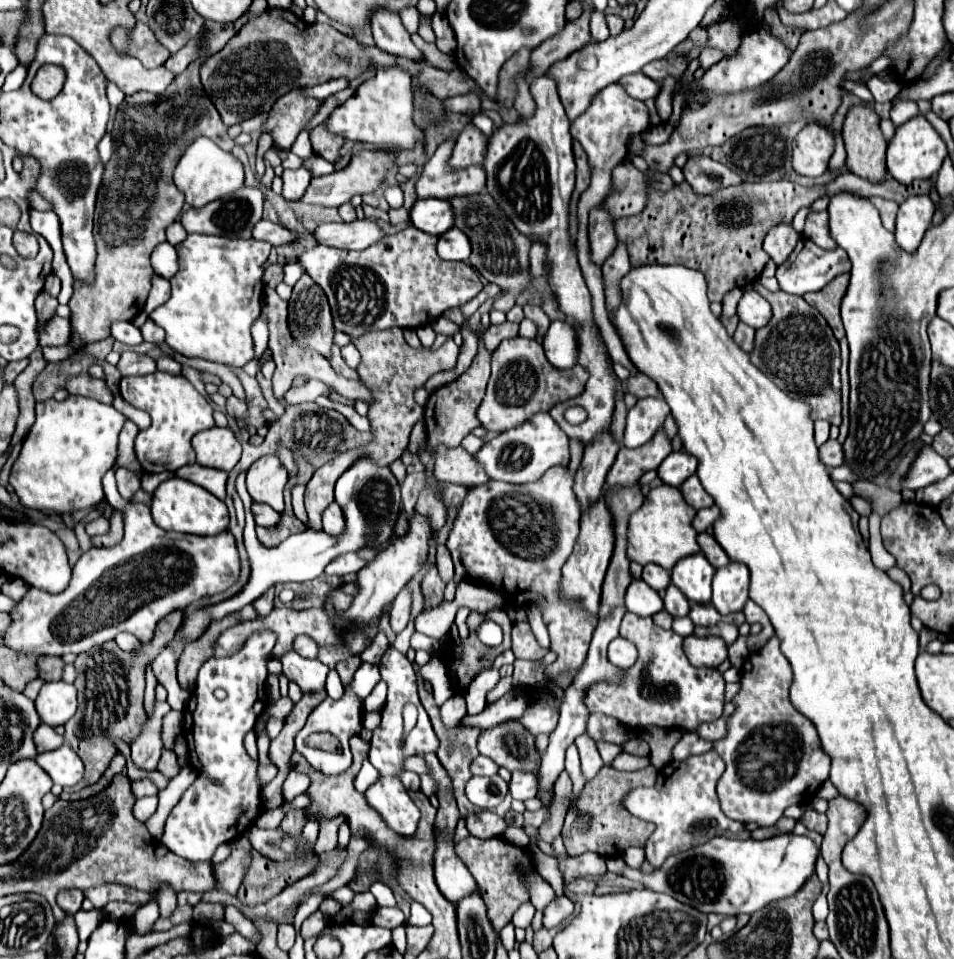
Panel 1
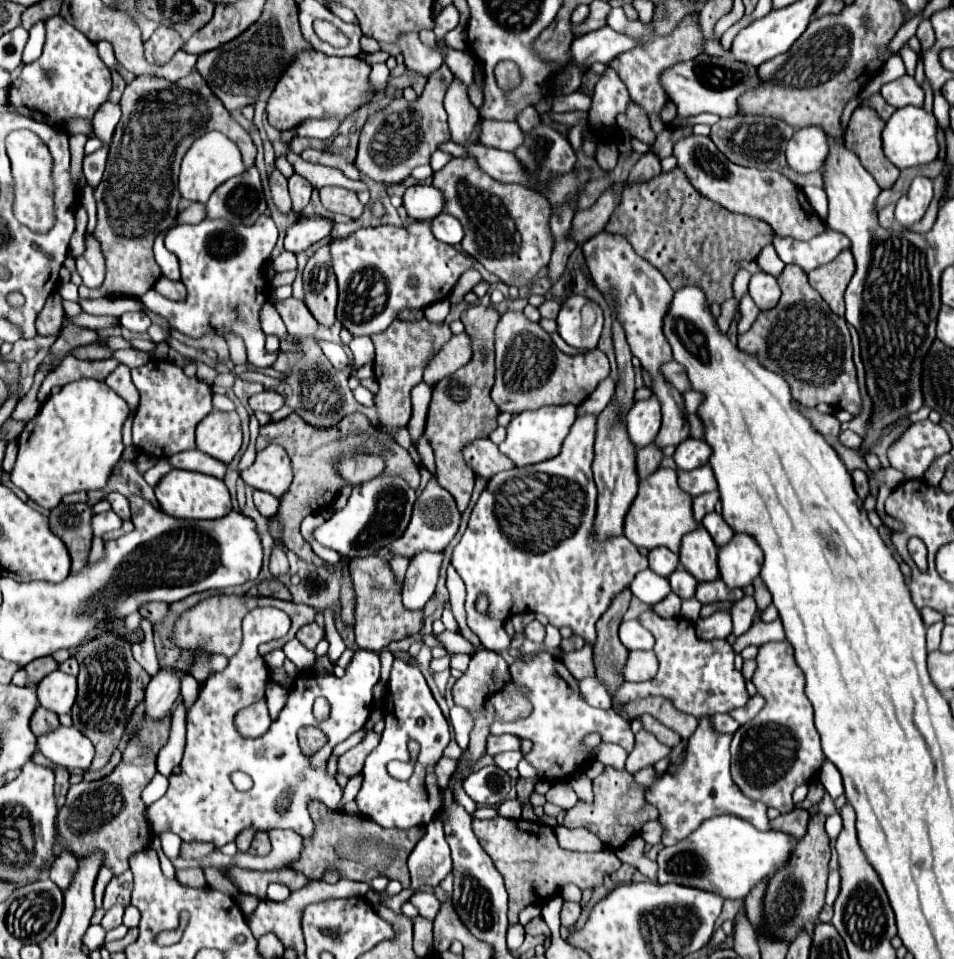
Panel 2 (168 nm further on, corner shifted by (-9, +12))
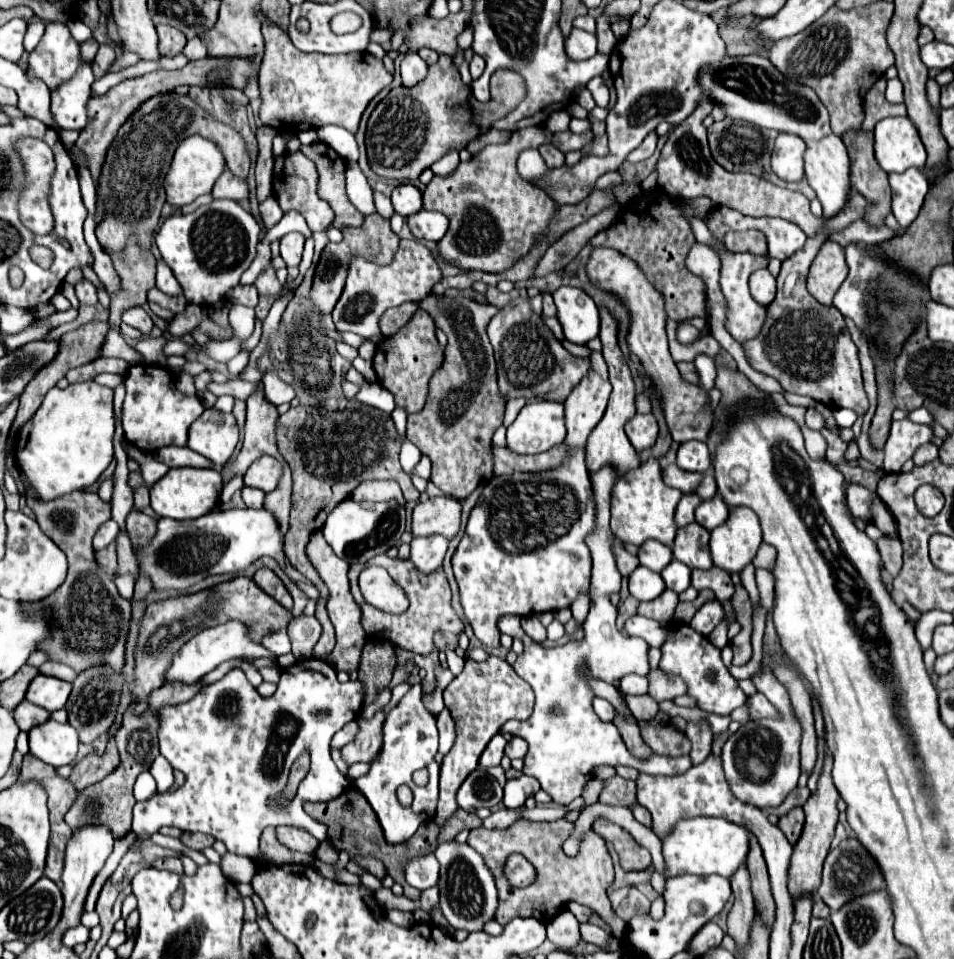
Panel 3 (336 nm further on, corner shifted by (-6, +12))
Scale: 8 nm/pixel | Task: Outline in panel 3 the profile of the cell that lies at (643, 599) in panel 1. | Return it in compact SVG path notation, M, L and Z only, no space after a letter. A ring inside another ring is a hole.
M637 567L629 575L629 593L639 601L653 601L663 591L665 591L665 581L661 579L659 573L647 567Z

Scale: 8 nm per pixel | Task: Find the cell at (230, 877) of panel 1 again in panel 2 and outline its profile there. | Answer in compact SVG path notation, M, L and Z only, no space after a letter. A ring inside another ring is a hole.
M256 833L254 839L252 839L252 845L248 849L248 853L252 855L268 855L270 853L270 839L268 839L268 833Z

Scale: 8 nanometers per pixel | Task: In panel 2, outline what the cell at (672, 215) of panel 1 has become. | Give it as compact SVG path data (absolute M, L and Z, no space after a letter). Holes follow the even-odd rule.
M672 169L670 173L660 173L658 177L642 183L632 183L622 193L622 203L614 209L614 217L606 223L606 233L618 233L628 239L632 249L652 263L670 283L674 291L686 285L698 285L706 293L708 305L732 299L732 279L738 271L736 261L748 259L754 261L762 247L772 243L772 227L760 219L750 219L748 215L738 215L722 205L710 201L708 197L700 195L692 189L690 181L680 169Z

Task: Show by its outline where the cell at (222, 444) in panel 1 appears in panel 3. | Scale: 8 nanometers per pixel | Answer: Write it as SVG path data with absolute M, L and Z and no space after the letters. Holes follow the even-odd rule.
M207 409L189 429L189 449L207 457L215 467L223 467L233 455L239 429L233 413Z

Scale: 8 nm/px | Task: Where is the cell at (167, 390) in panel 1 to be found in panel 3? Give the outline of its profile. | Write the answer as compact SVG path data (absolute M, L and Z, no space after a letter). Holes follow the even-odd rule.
M131 365L125 379L125 403L123 403L123 431L125 439L141 451L155 453L167 445L187 445L189 425L201 417L205 405L197 395L183 395L175 389L171 371L153 365Z

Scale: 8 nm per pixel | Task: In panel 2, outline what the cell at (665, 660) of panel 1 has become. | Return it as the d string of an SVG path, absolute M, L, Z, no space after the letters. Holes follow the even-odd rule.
M652 609L640 615L640 621L646 629L650 629L656 637L654 651L660 661L658 675L650 681L642 683L626 683L618 689L616 697L624 703L634 699L662 695L672 701L672 705L684 713L694 717L702 715L716 715L716 713L730 713L736 707L748 703L750 695L744 685L742 673L734 669L734 651L726 639L722 641L702 641L696 637L694 625L684 617L664 619L658 617Z

